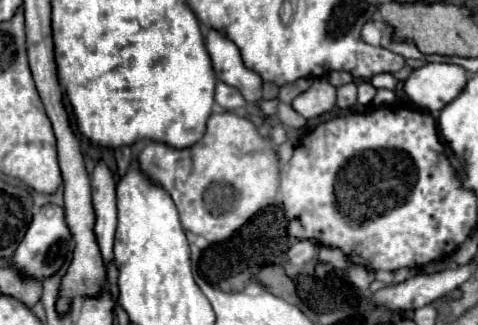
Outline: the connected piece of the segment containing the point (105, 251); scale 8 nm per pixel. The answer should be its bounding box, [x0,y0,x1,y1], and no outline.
[90,163,116,265]

